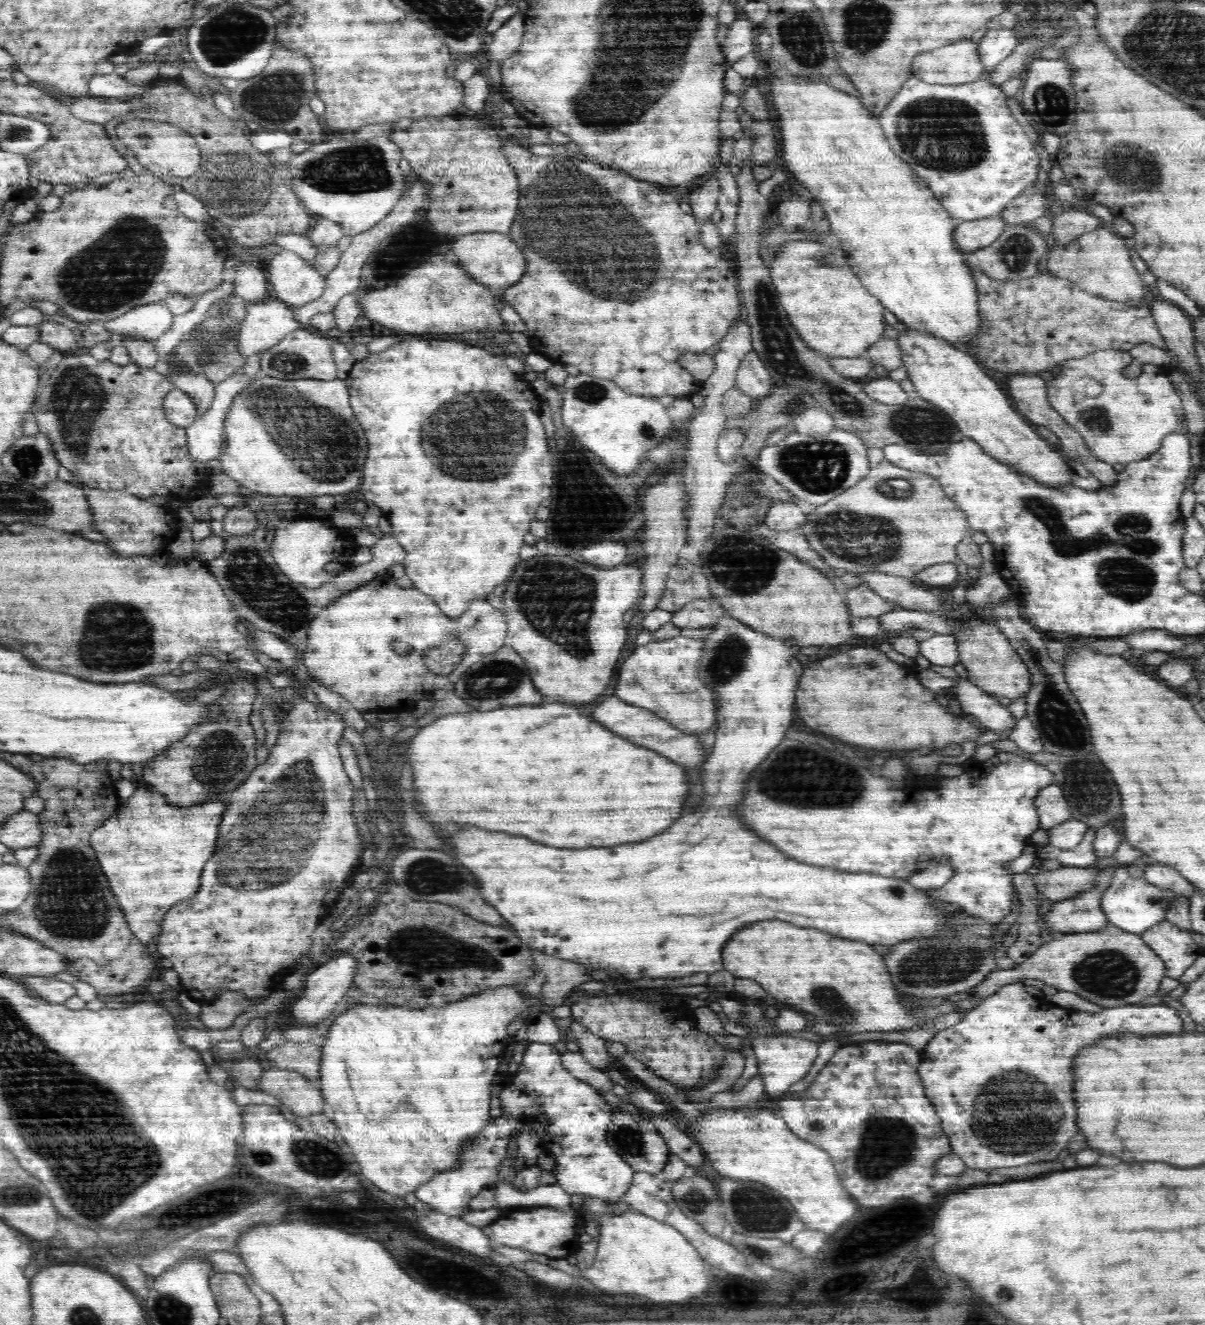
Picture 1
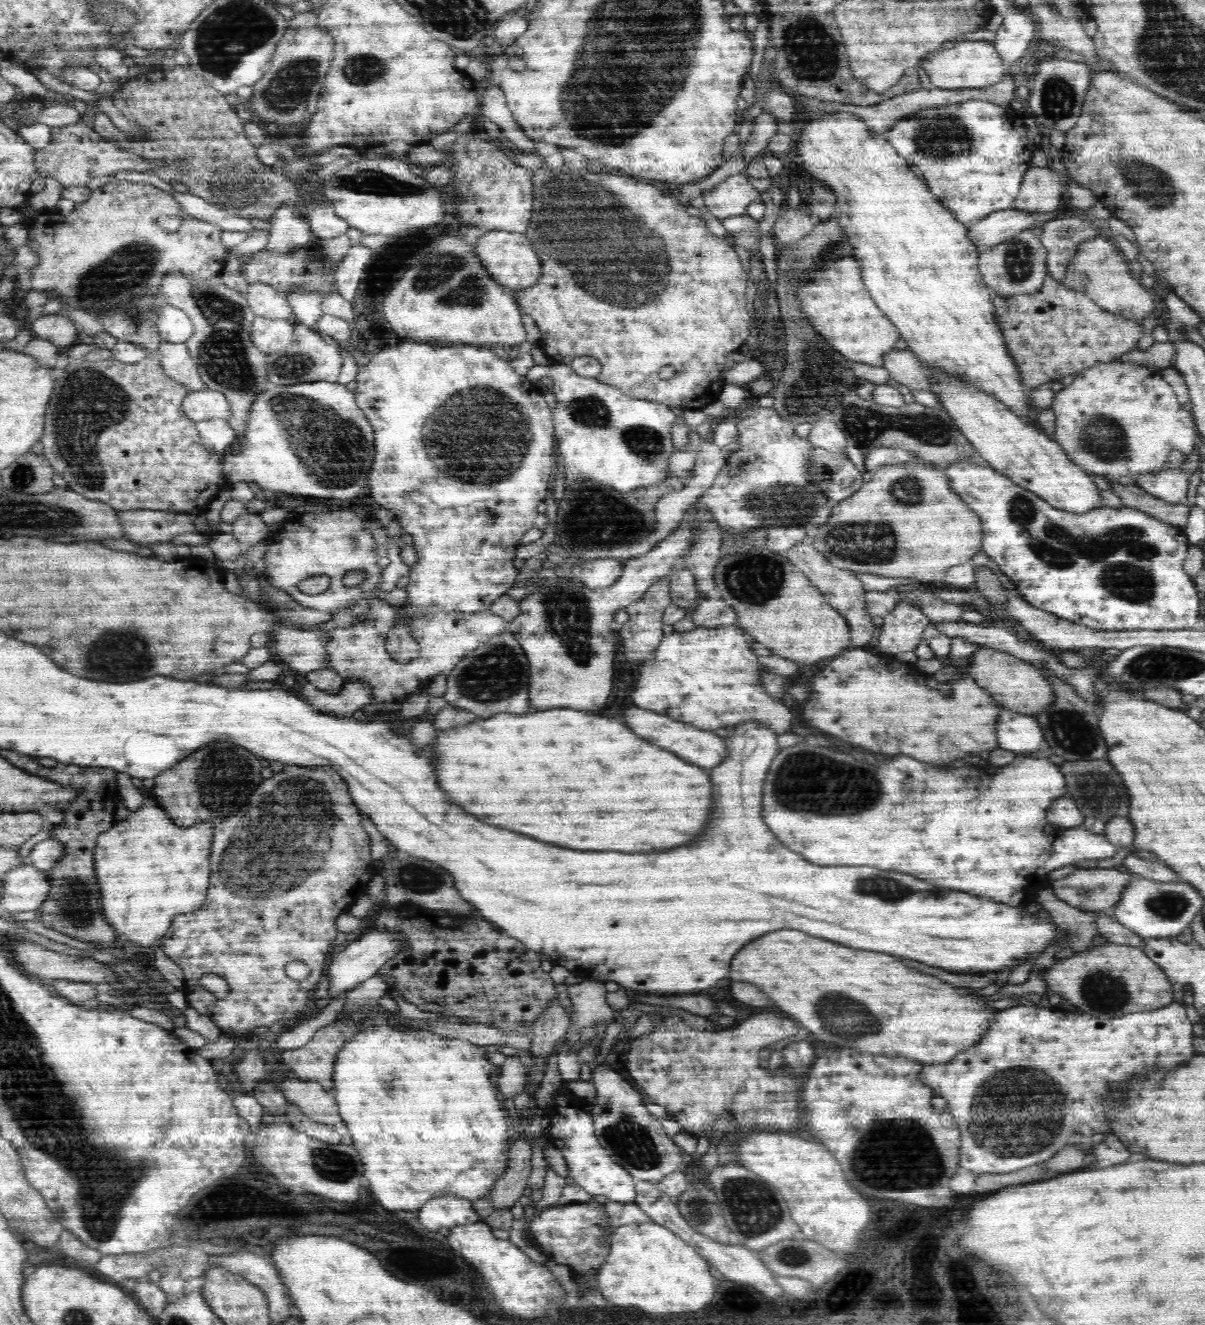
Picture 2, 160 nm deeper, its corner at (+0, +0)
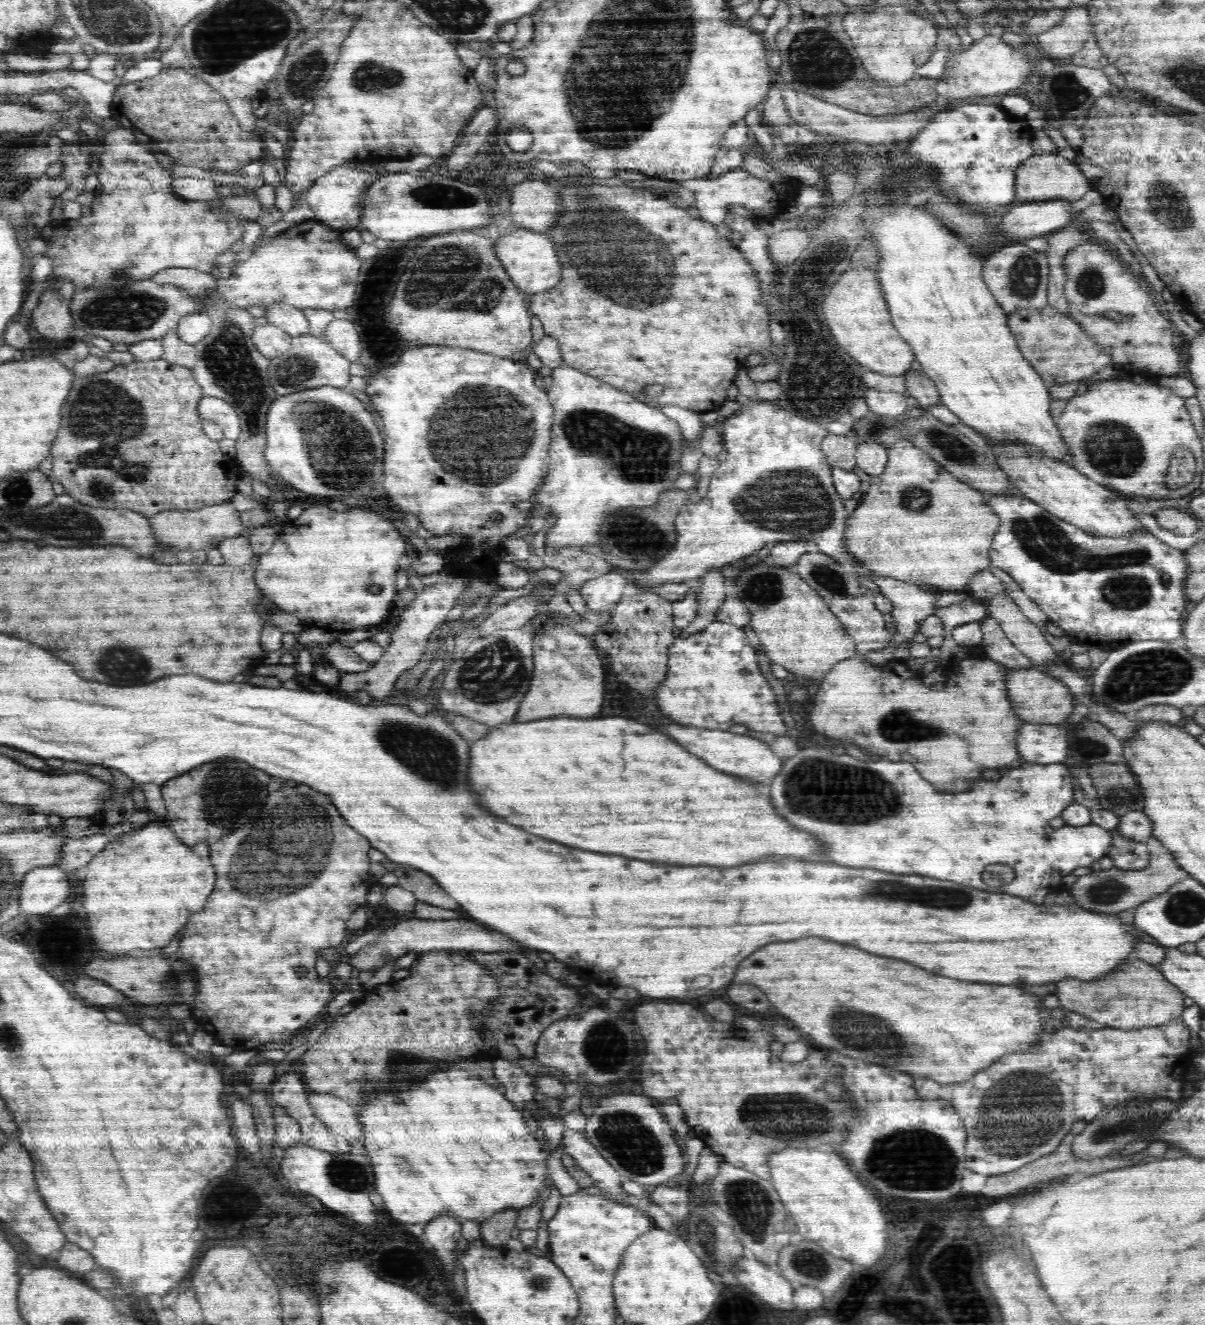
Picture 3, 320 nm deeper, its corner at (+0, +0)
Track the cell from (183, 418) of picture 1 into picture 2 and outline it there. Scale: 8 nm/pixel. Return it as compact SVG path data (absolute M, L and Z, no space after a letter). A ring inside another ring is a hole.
M204 388L186 394L186 398L182 400L182 413L186 413L186 418L196 424L204 420L212 420L212 418L230 420L237 432L230 405L226 397L218 391Z

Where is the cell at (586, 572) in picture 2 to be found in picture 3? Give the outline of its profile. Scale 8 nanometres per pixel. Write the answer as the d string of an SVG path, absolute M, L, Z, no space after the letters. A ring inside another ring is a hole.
M608 572L599 578L586 580L580 590L586 608L598 614L606 610L612 613L620 598L627 593L627 582L628 579L618 572Z

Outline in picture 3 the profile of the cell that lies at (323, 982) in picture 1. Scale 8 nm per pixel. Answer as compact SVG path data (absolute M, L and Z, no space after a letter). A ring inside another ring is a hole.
M408 919L401 921L394 926L390 926L387 931L378 937L374 943L365 946L362 950L352 955L349 959L341 959L340 953L336 947L321 948L318 950L318 956L321 956L328 963L346 963L353 964L360 971L378 970L392 958L400 958L404 954L415 950L418 954L423 952L437 950L482 950L482 951L500 951L500 950L516 950L522 953L521 946L518 941L508 937L501 932L479 924L474 920L467 919L449 919L449 920L432 920L432 919Z

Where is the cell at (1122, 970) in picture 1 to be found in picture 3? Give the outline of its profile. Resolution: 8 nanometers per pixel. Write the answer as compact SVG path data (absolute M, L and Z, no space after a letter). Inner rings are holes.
M1142 960L1122 964L1118 972L1100 982L1084 984L1078 980L1064 980L1056 986L1056 990L1061 1007L1122 1030L1134 1030L1135 1027L1142 1026L1162 1026L1171 1019L1182 1019L1186 1008L1184 993L1168 982L1161 970Z

